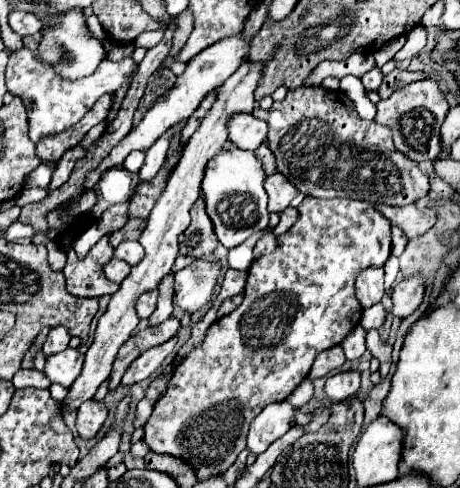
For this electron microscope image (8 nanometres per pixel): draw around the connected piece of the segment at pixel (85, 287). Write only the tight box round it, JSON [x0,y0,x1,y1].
[58,225,118,297]

